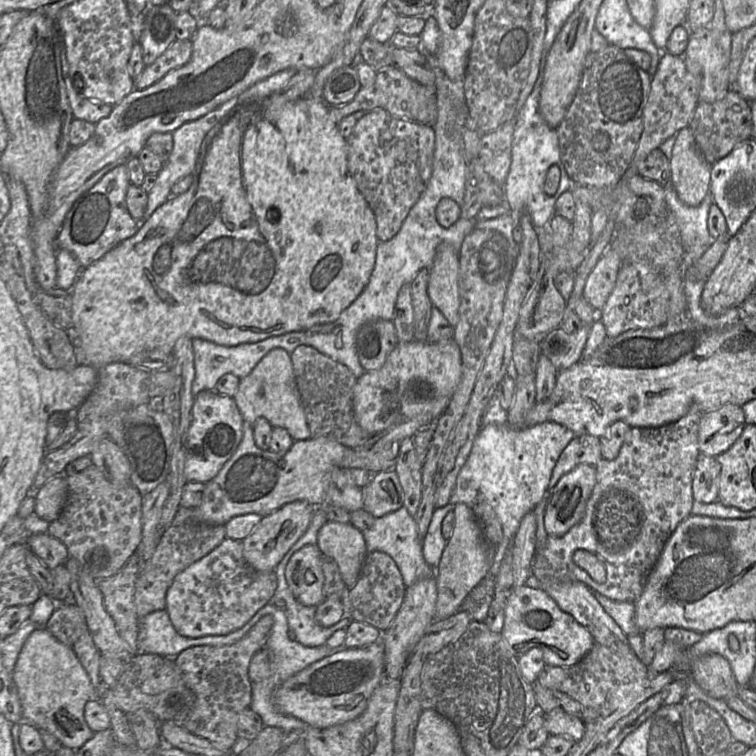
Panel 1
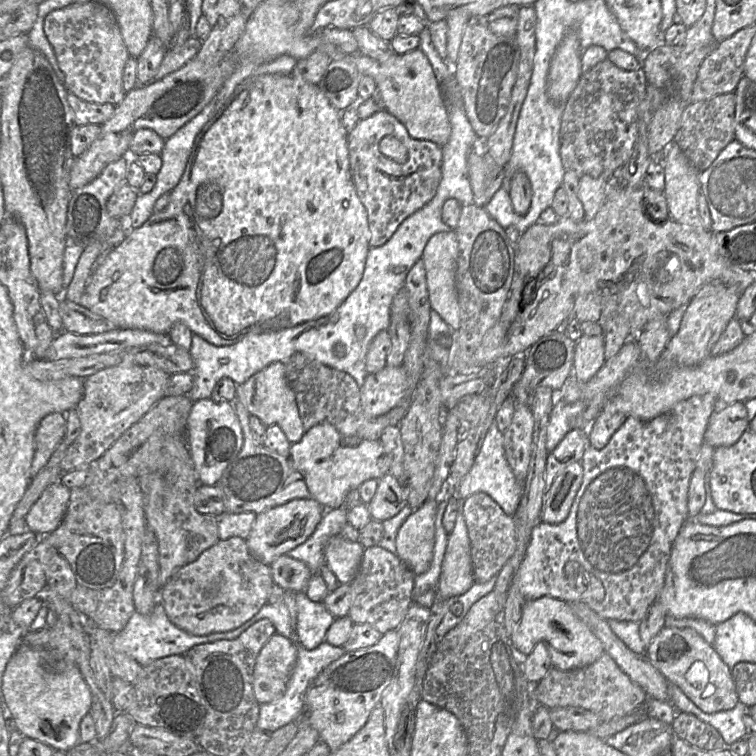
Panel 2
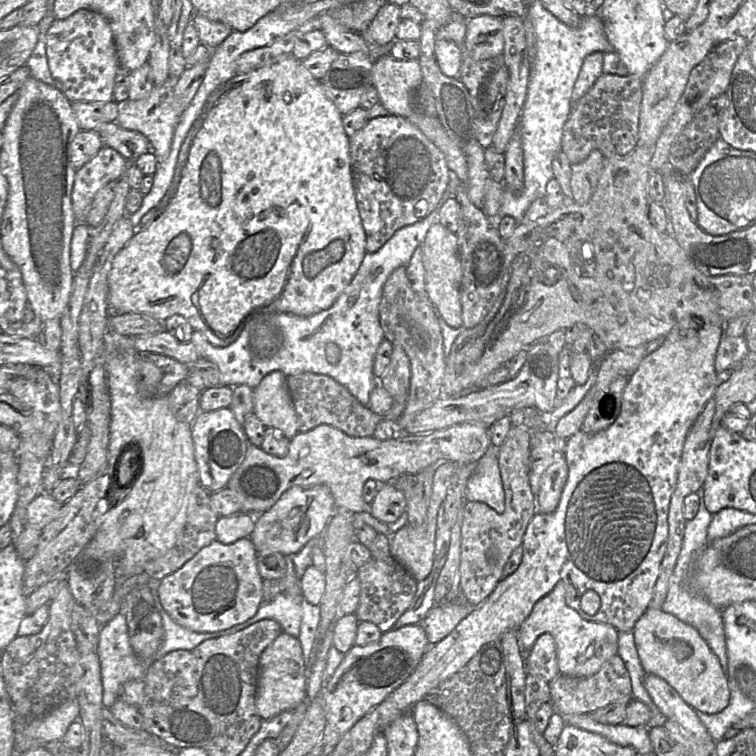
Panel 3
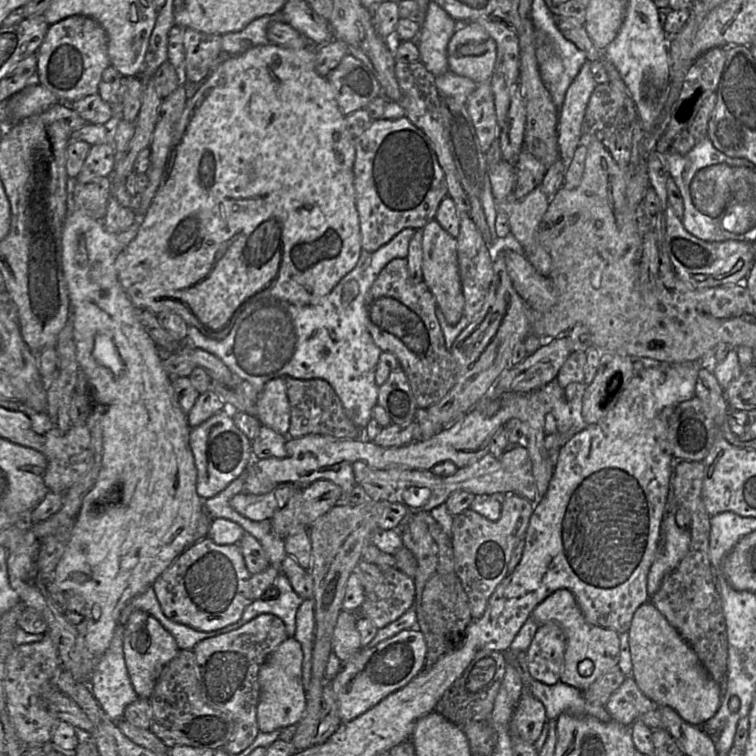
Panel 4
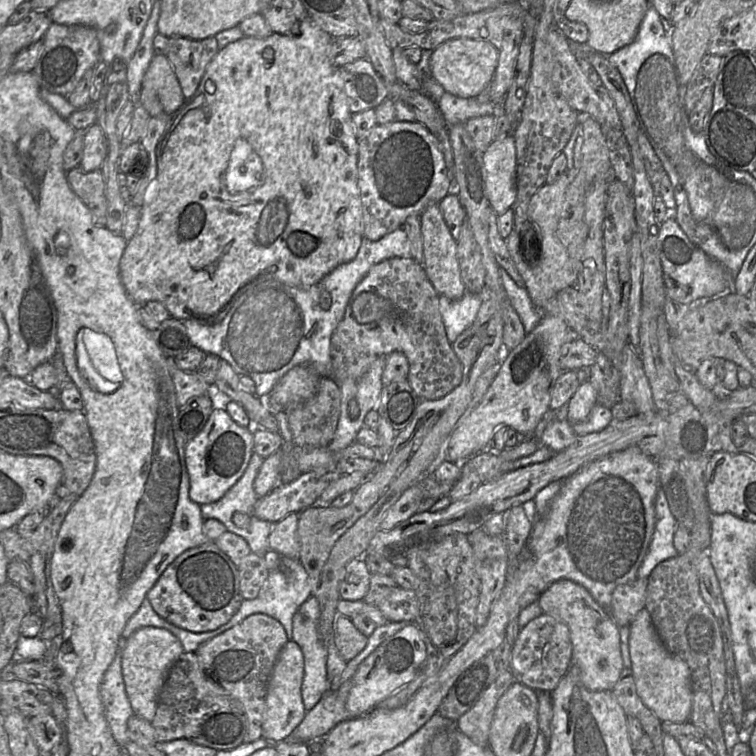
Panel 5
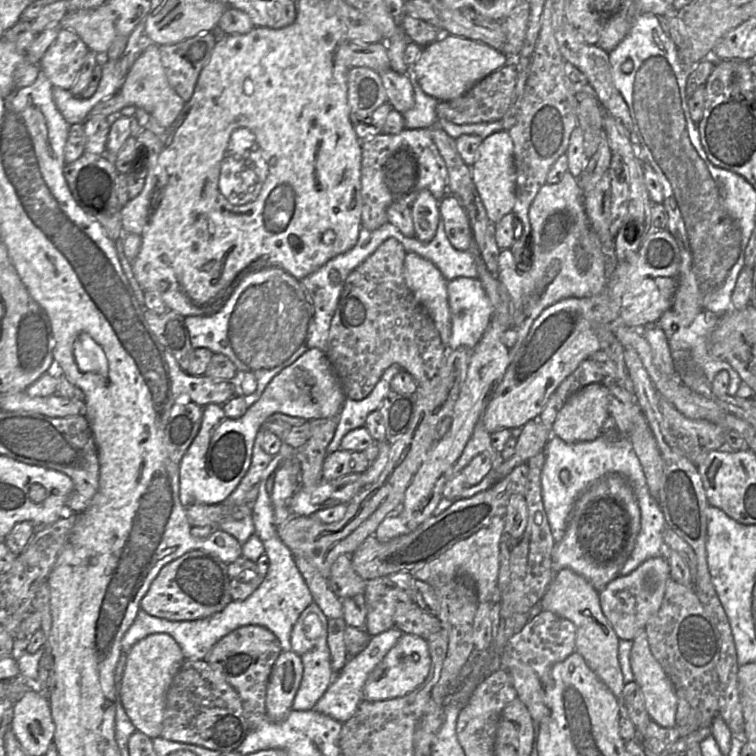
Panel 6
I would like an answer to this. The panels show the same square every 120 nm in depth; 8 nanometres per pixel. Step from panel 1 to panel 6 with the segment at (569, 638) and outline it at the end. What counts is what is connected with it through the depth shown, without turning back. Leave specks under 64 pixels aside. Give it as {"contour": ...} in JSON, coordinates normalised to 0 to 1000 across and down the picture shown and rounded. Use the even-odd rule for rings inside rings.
{"contour":[[[742,751],[735,754],[714,799],[718,807],[751,819],[761,827],[761,861],[817,923],[827,906],[817,869],[819,844],[796,808],[792,783],[771,762],[754,751]]]}

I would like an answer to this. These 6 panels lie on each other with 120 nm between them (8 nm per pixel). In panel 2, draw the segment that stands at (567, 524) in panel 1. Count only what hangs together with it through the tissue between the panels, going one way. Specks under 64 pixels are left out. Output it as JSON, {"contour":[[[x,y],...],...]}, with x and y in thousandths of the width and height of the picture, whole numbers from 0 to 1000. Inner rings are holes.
{"contour":[[[767,610],[753,614],[734,632],[720,655],[717,689],[726,693],[739,693],[750,685],[770,635],[771,618]]]}

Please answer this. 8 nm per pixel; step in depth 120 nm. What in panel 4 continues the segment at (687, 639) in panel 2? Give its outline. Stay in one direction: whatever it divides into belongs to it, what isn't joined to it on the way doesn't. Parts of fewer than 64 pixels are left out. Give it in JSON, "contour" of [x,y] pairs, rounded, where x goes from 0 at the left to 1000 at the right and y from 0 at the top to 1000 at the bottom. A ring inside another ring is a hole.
{"contour":[[[857,794],[839,811],[832,836],[837,898],[869,934],[886,934],[909,955],[927,960],[952,937],[955,910],[927,878],[897,833]]]}

